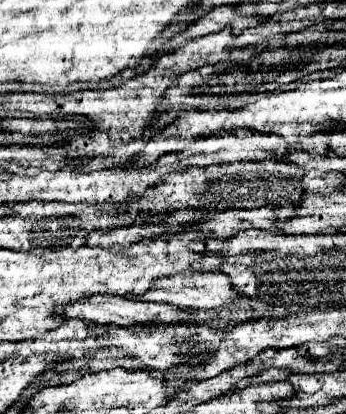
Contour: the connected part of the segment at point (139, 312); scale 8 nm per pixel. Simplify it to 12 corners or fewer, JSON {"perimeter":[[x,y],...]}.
{"perimeter":[[92,295],[62,311],[68,319],[130,327],[190,321],[168,303]]}

